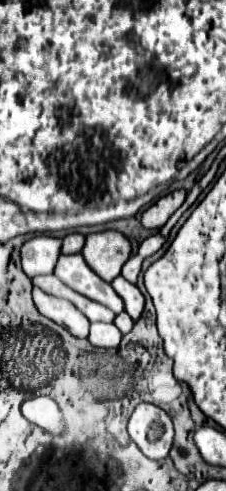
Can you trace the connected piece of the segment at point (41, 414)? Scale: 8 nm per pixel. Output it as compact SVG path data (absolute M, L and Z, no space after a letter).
M49 397L29 399L21 405L21 411L23 411L25 419L29 419L30 422L37 424L55 437L62 435L65 431L67 425L67 422L64 421L65 414Z

